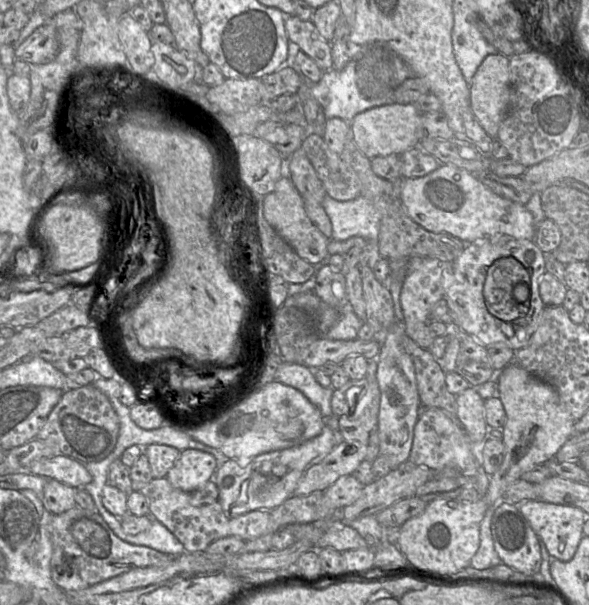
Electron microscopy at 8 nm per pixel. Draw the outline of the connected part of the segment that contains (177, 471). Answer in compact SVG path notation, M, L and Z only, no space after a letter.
M196 449L180 452L166 479L176 489L191 492L213 479L217 470L213 455Z

